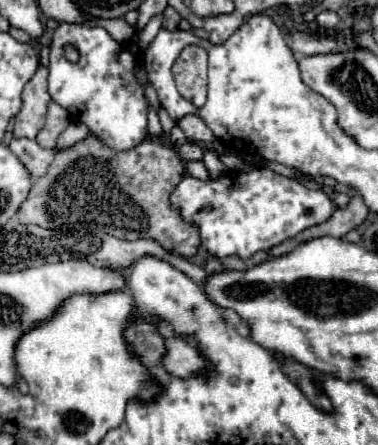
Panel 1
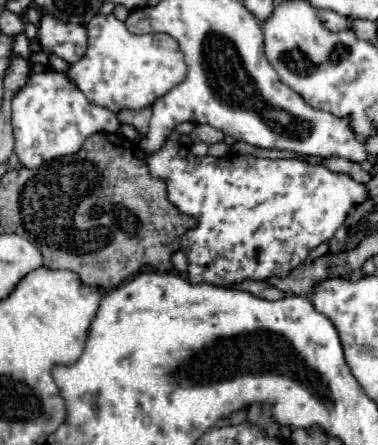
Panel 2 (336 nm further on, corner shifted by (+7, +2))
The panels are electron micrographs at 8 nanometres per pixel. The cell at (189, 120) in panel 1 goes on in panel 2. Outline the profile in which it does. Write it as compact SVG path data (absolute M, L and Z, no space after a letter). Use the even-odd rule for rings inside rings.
M196 124L196 128L192 130L192 138L206 142L206 144L216 144L216 142L224 140L224 134L220 130L208 126L208 124Z

